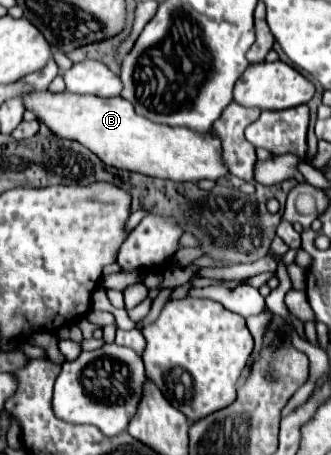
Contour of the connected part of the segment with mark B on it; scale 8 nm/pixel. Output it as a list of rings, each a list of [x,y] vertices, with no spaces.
[[[46,89],[26,93],[22,101],[56,137],[78,141],[110,167],[170,181],[200,181],[226,175],[222,159],[218,159],[218,139],[210,139],[208,133],[152,123],[140,117],[122,97],[102,99],[94,95],[74,95],[70,91],[52,93]]]

